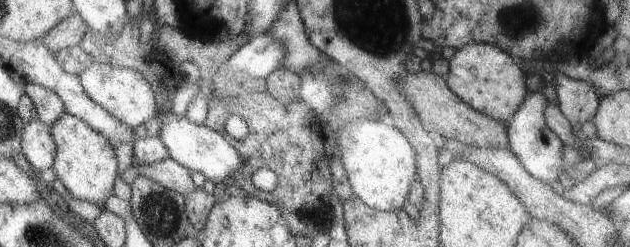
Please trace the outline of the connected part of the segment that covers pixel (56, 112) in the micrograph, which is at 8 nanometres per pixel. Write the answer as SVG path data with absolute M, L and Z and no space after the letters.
M26 84L24 93L31 97L35 104L38 119L48 126L53 125L66 111L65 104L61 97L51 89L47 89L39 84Z

